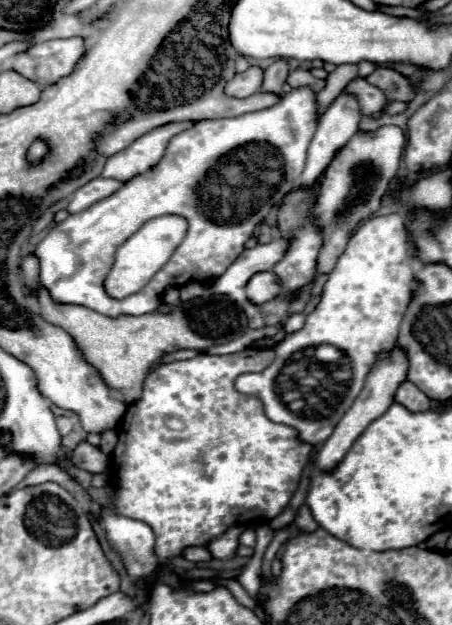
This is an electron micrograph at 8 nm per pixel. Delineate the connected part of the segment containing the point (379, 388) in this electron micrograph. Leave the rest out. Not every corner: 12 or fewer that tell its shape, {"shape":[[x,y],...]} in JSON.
{"shape":[[381,352],[361,394],[321,446],[317,470],[343,460],[363,428],[387,412],[409,358]]}

